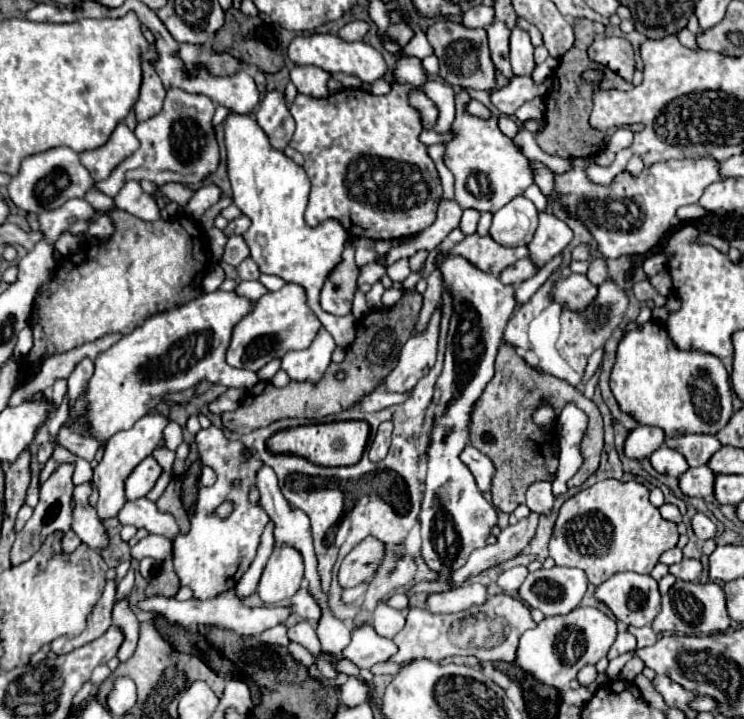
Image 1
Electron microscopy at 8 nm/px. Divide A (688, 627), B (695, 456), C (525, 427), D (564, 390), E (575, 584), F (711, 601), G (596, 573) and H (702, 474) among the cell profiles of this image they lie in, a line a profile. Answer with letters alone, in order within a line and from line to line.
A F
B
C D
E
G
H

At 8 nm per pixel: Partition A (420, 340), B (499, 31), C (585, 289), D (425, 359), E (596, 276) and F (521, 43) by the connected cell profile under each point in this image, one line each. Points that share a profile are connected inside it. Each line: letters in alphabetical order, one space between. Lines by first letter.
A D
B
C
E
F

